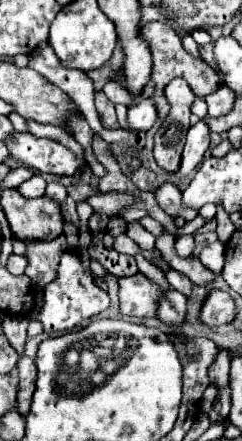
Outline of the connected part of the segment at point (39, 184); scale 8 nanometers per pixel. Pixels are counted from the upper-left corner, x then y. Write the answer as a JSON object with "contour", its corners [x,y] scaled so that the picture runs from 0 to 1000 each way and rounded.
{"contour":[[[140,395],[124,408],[107,408],[74,435],[99,444],[99,449],[165,449],[182,444],[182,431],[190,431],[190,408],[165,399],[165,395]]]}

